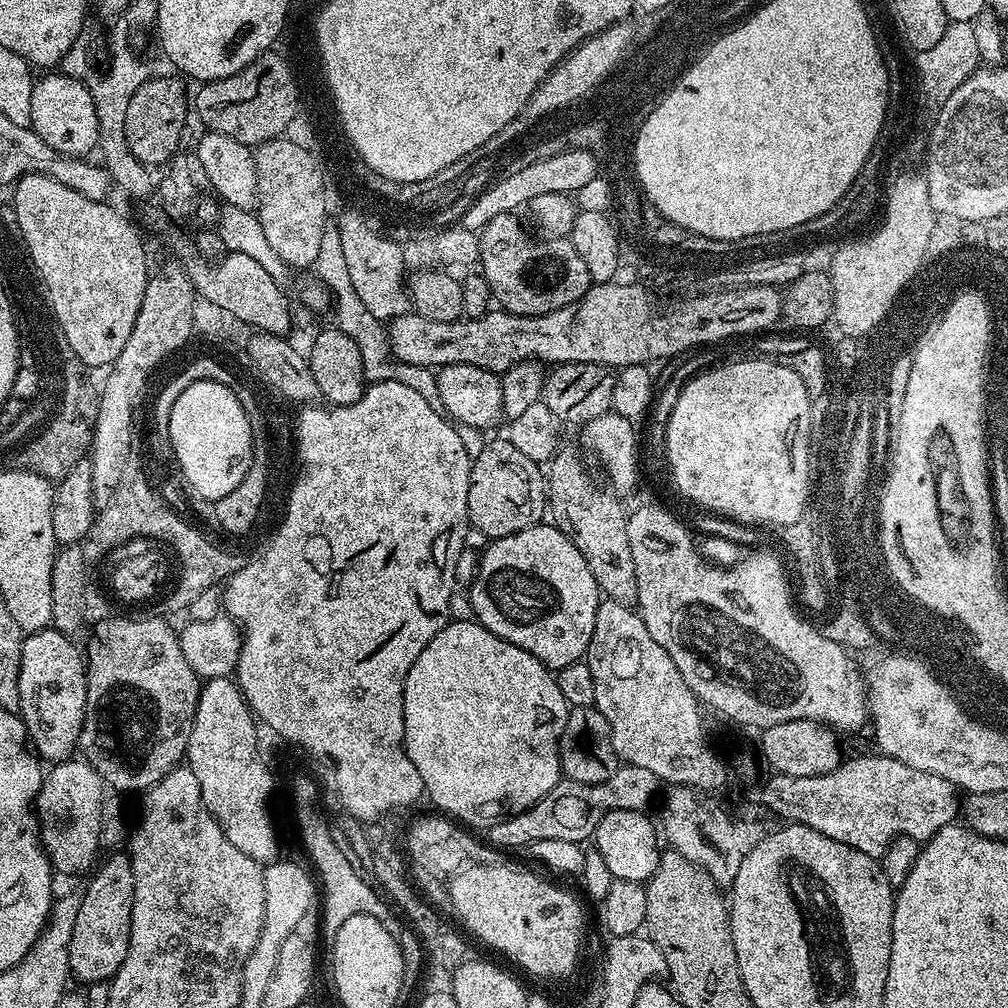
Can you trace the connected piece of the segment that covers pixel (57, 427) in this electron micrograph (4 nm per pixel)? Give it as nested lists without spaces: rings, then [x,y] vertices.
[[[82,363],[68,364],[68,390],[60,400],[60,406],[48,423],[35,433],[17,451],[15,467],[25,468],[27,472],[36,472],[47,480],[59,482],[74,470],[79,460],[85,459],[92,447],[92,435],[96,426],[96,408],[98,405],[98,388],[92,385],[93,373]]]

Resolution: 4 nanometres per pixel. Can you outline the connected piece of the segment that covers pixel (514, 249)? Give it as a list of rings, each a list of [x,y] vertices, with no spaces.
[[[511,215],[496,217],[478,236],[478,264],[484,267],[482,275],[488,280],[495,303],[519,316],[541,316],[581,300],[593,282],[571,239],[544,238],[548,240],[541,244],[512,244],[512,219]]]

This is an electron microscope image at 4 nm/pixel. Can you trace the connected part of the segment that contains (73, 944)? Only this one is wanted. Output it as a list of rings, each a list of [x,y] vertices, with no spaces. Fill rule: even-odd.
[[[113,851],[113,856],[100,869],[97,867],[91,873],[92,881],[88,889],[83,889],[73,937],[70,938],[69,973],[88,984],[96,984],[99,980],[111,981],[122,962],[126,962],[134,906],[134,874],[129,853],[122,851]]]

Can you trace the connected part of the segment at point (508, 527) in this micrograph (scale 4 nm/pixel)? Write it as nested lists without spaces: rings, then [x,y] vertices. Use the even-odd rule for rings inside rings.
[[[506,438],[492,440],[480,453],[475,453],[470,470],[470,490],[468,491],[468,522],[487,538],[509,536],[541,523],[546,512],[546,476],[541,465],[530,462],[526,454],[520,453],[515,446],[510,446]]]

